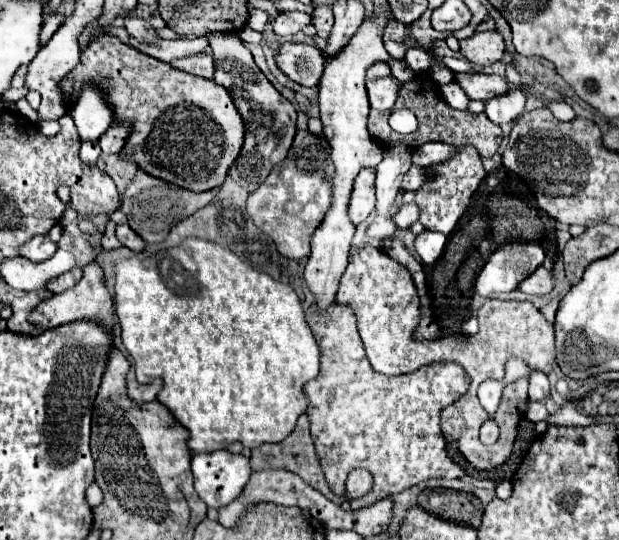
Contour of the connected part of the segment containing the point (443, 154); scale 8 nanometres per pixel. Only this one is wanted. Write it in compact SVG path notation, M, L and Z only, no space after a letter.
M424 144L418 150L412 152L412 162L418 166L434 166L440 164L442 160L450 160L456 152L460 152L460 148L450 146L450 144Z

